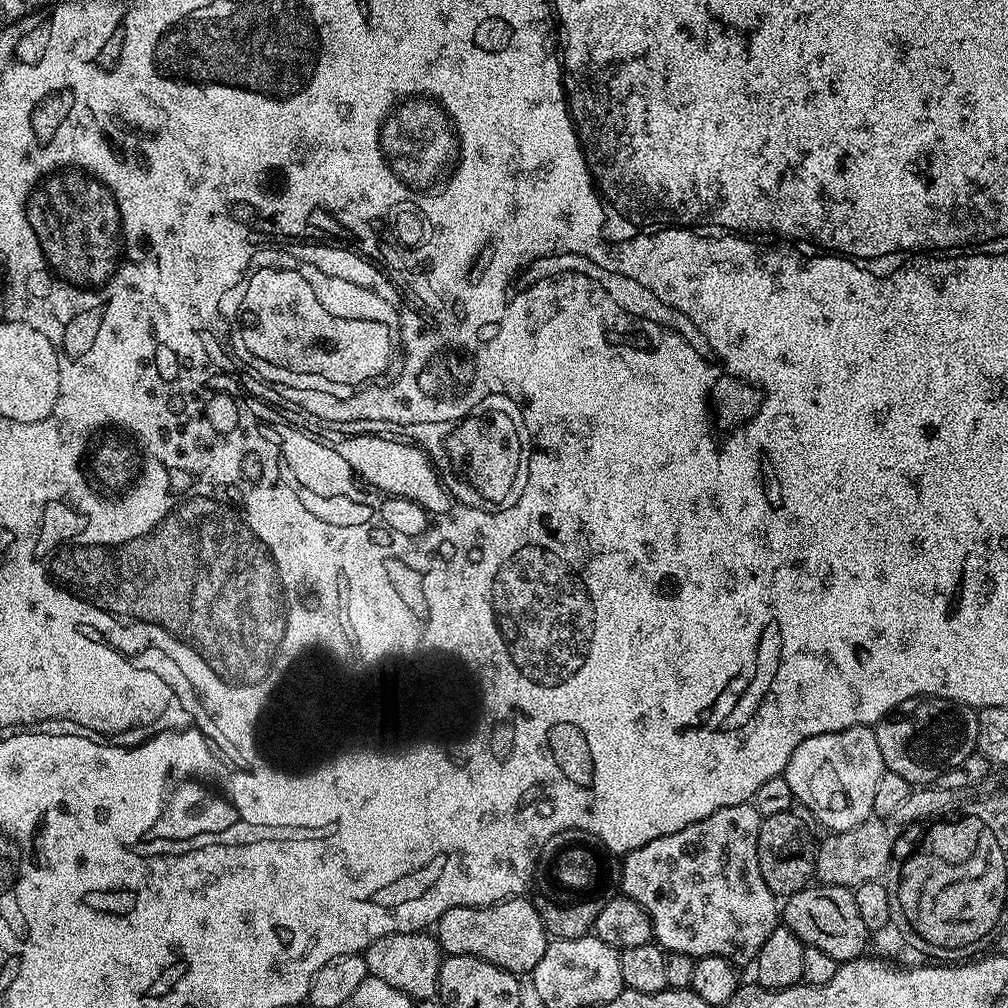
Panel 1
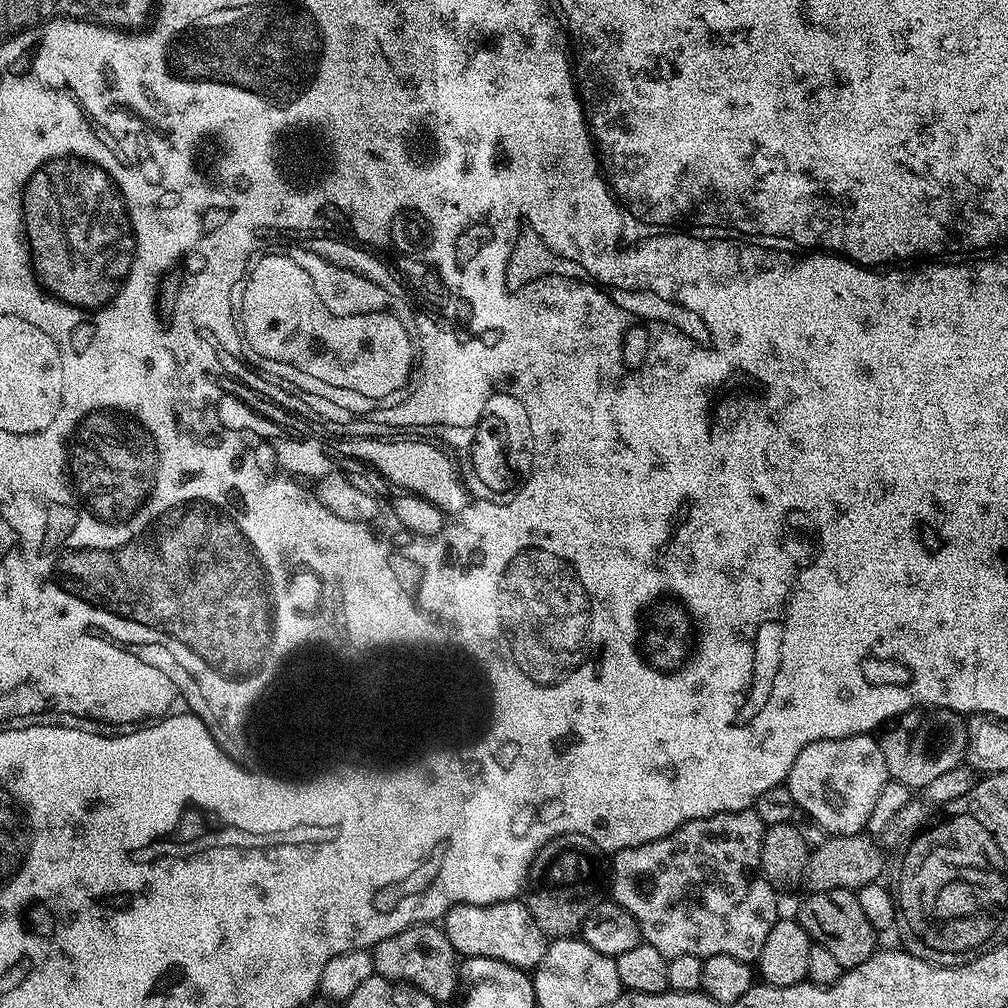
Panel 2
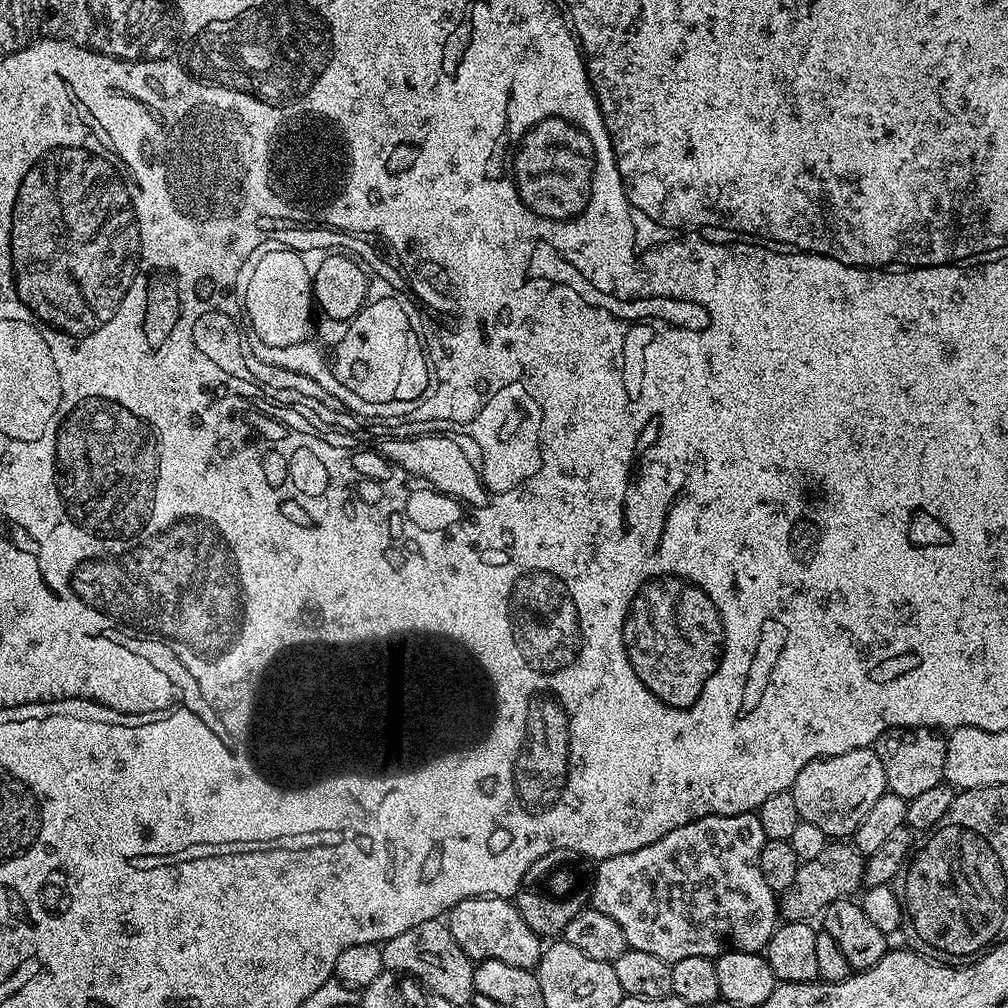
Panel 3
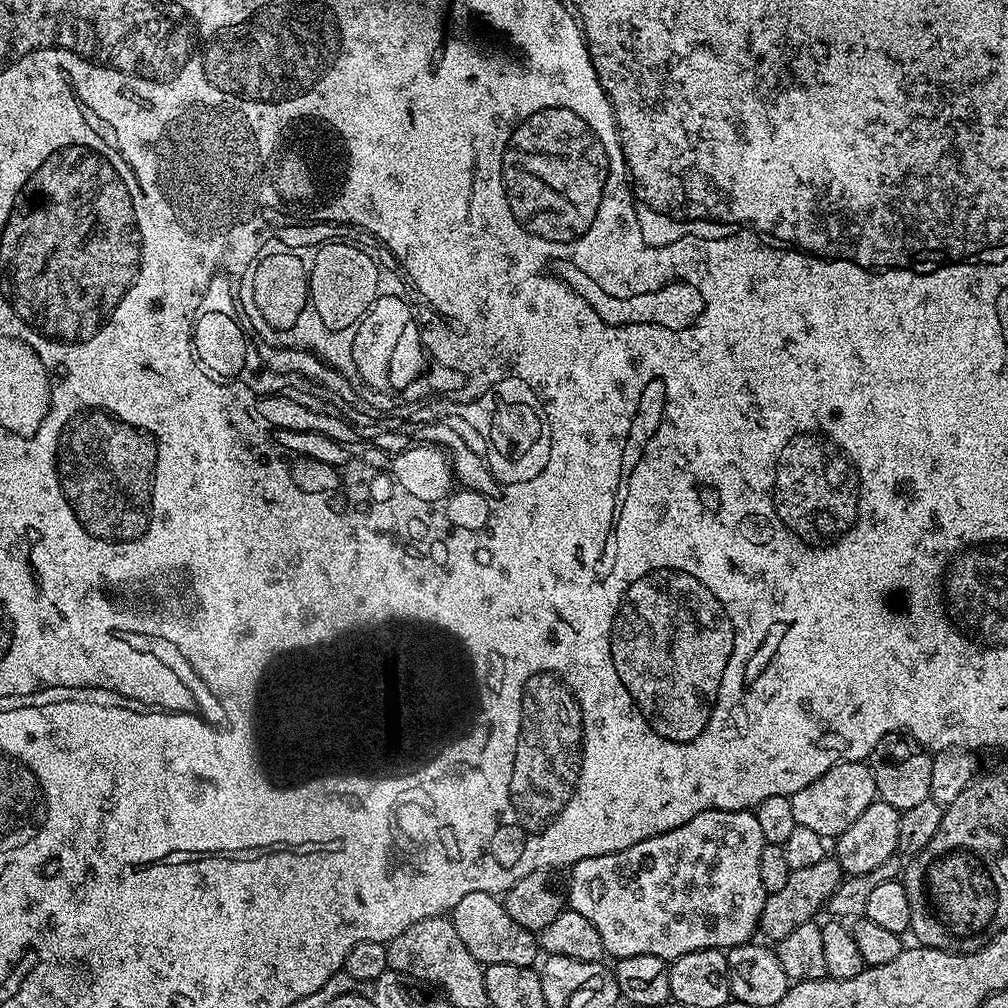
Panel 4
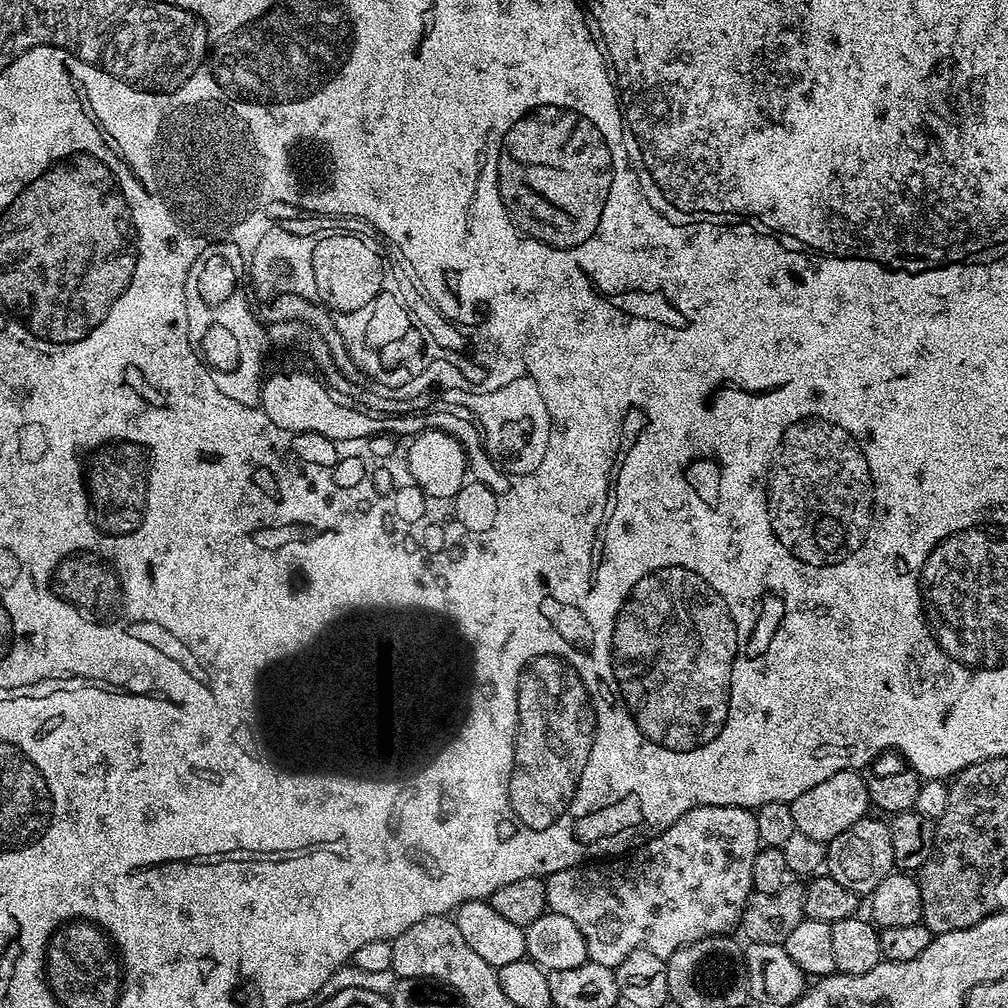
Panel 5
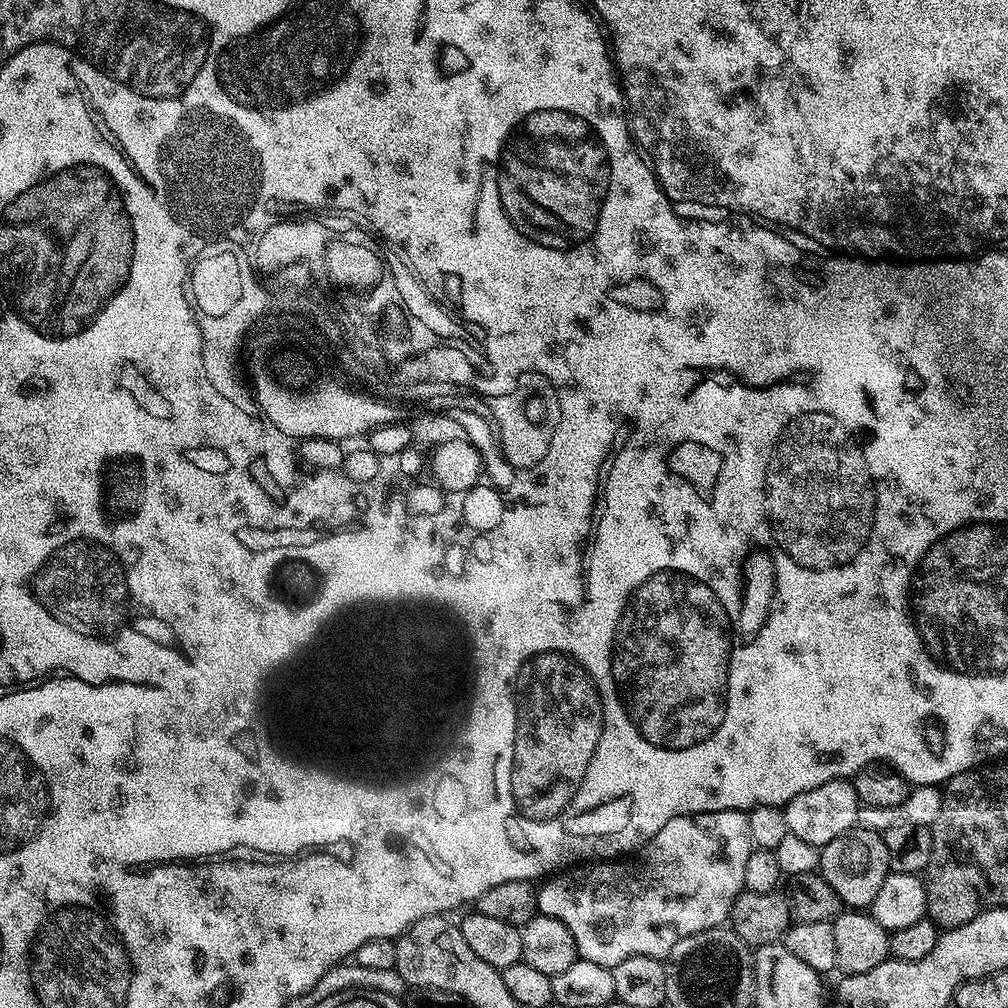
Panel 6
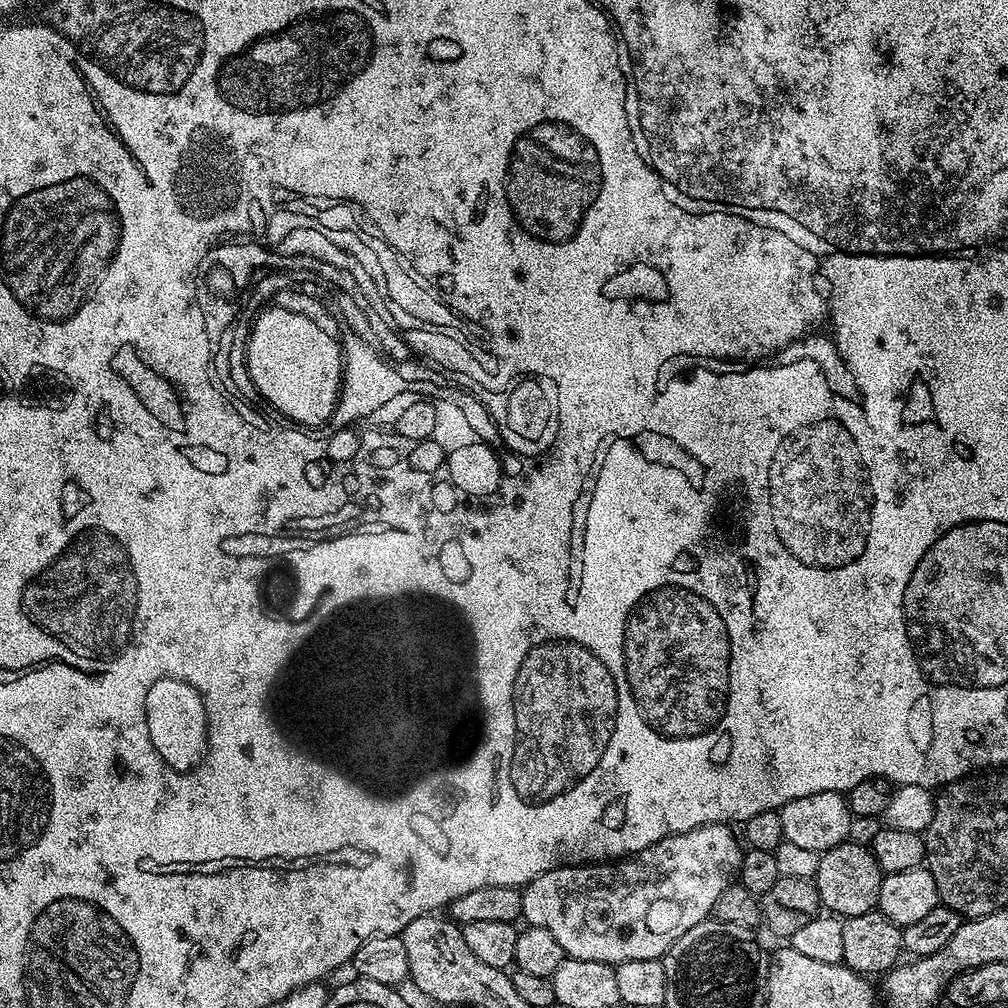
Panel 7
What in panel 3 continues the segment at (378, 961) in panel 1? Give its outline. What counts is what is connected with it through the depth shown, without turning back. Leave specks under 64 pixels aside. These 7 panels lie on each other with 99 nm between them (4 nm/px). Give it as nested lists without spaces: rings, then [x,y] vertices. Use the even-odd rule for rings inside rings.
[[[443,919],[431,920],[415,924],[406,934],[398,934],[398,938],[383,941],[384,967],[389,972],[413,976],[421,980],[433,996],[446,998],[453,1006],[471,1005],[474,974],[474,962],[454,942],[454,934],[450,934],[447,923]]]

